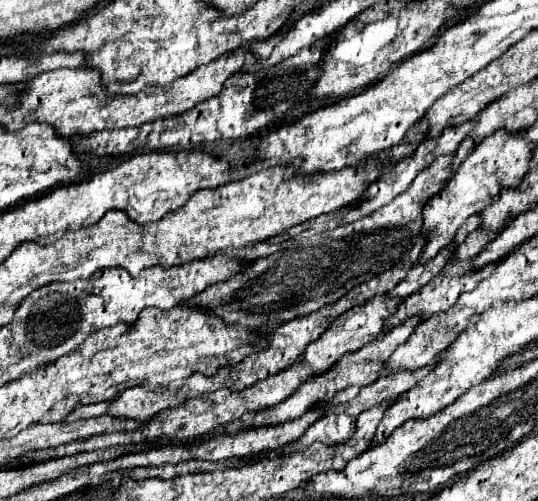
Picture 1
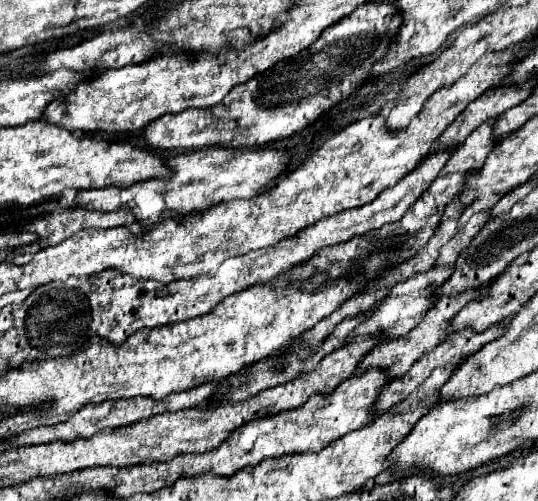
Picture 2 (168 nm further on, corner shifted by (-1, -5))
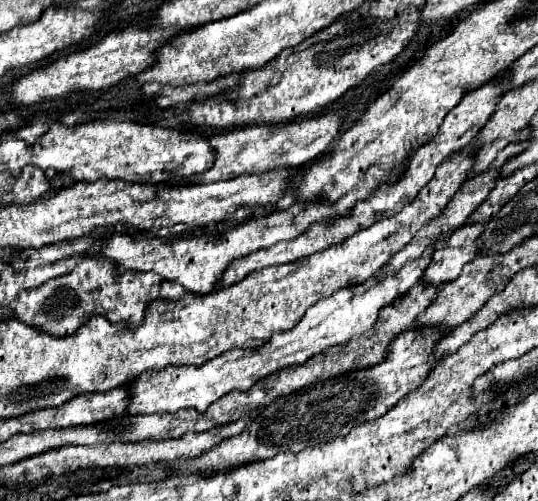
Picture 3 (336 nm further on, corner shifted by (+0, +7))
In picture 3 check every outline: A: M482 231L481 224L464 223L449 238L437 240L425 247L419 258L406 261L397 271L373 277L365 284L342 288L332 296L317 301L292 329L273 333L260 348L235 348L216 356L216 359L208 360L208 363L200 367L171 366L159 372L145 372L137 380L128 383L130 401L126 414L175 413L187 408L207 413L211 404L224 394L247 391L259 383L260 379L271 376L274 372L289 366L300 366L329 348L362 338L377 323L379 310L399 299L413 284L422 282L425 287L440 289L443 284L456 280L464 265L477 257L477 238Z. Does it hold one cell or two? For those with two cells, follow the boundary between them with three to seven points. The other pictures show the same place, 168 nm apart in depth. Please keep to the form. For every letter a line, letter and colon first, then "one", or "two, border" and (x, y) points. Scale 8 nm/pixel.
A: two, border (434, 243), (434, 249), (430, 254), (430, 261), (420, 276), (421, 281)

